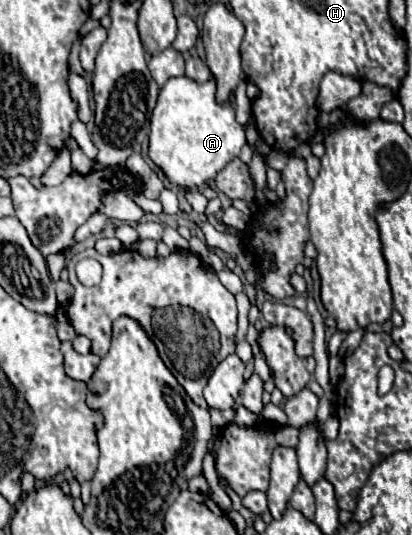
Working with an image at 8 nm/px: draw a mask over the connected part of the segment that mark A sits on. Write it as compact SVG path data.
M177 76L167 80L163 90L159 92L157 106L151 116L151 132L149 132L149 158L165 172L165 176L179 186L195 188L207 180L213 180L215 174L225 168L233 158L241 154L241 148L247 144L247 126L239 124L235 118L235 100L227 98L223 104L215 98L217 80L209 78L207 82L195 82L187 76Z

